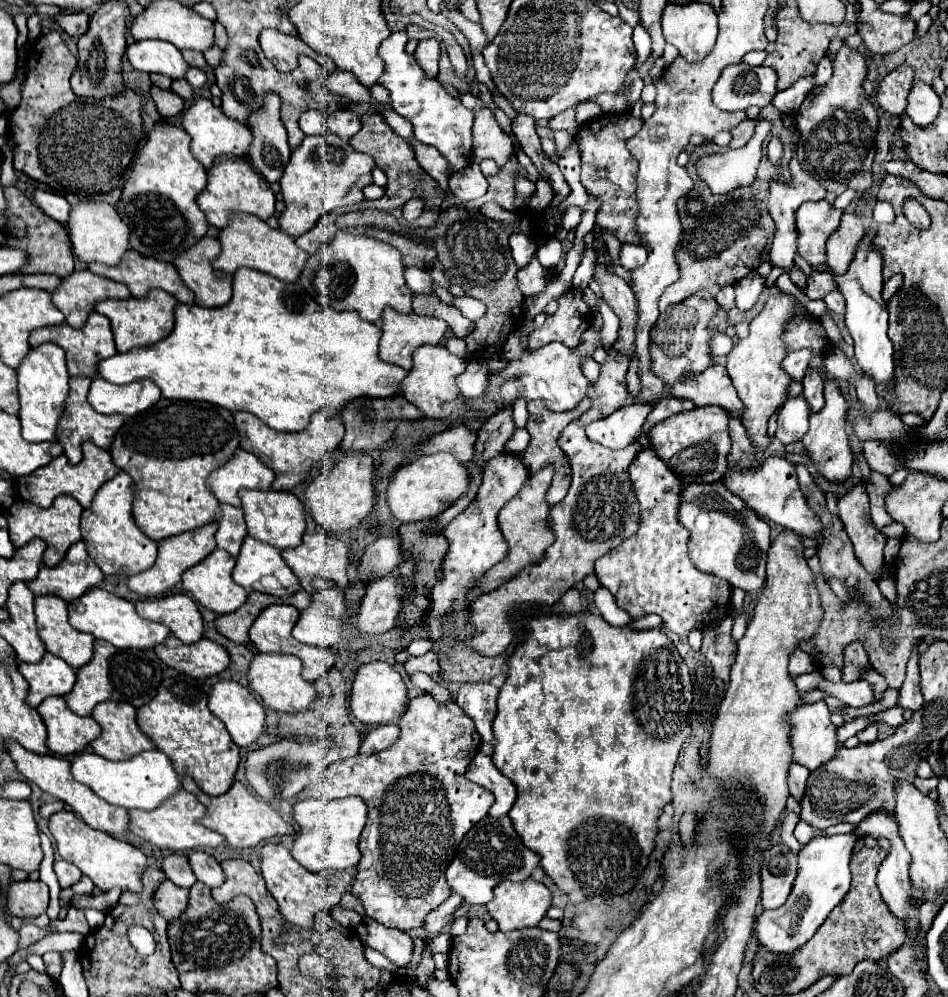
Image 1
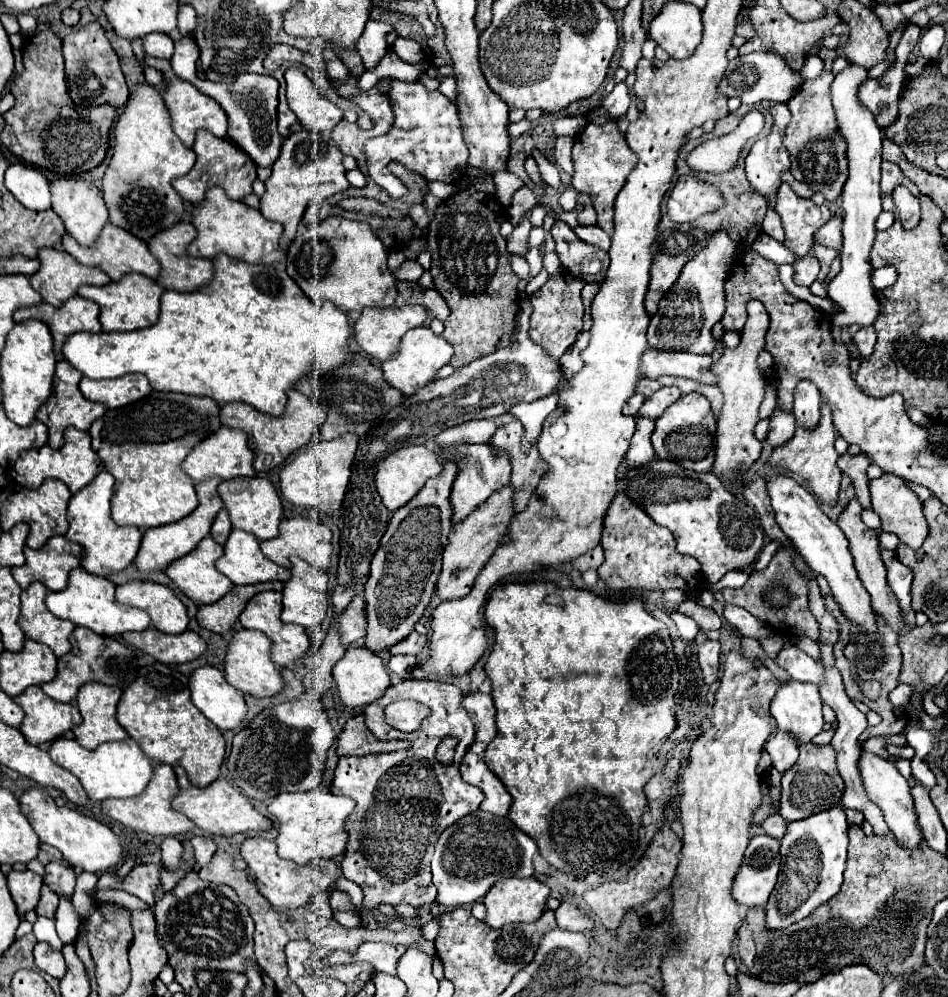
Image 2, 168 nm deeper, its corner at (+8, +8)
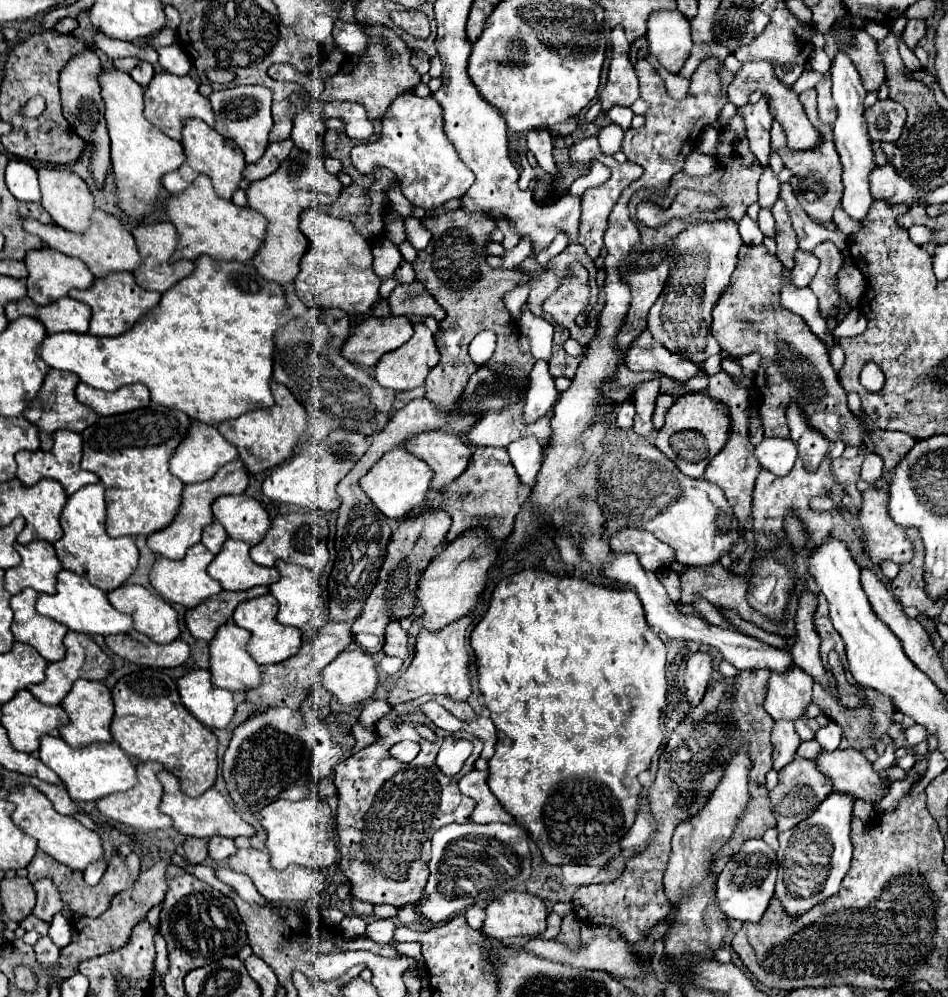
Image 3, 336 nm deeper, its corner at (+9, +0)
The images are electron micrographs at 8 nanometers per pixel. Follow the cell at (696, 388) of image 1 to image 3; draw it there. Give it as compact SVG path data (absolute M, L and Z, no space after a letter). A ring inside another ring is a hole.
M648 328L628 346L624 364L634 372L660 372L682 382L698 372L694 362L688 362L686 358L670 352L664 344L656 342Z

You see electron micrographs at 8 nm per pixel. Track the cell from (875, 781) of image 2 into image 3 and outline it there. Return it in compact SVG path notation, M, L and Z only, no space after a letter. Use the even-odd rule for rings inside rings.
M836 748L834 752L822 750L816 756L816 768L832 780L836 792L850 792L868 802L874 802L876 796L886 794L872 764L854 748Z

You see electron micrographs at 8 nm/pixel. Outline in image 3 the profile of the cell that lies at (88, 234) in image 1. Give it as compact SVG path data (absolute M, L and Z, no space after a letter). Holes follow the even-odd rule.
M40 168L38 170L42 200L40 204L50 214L54 224L68 228L70 232L84 232L90 222L90 214L94 210L94 196L88 190L88 184L74 172L58 170L58 168Z

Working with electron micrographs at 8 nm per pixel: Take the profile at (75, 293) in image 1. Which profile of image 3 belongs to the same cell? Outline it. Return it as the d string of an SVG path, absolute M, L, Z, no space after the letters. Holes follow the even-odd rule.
M48 246L38 248L38 250L30 250L24 256L24 264L28 268L28 296L42 306L66 296L70 288L84 288L86 290L94 282L94 276L84 266L84 262L80 262L78 258L72 258L72 256L64 256L62 252L48 248Z

